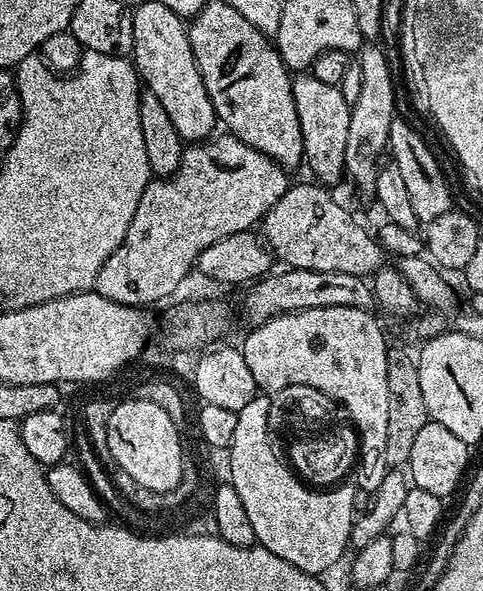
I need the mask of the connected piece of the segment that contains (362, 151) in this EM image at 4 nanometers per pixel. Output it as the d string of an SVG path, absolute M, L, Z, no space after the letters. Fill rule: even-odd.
M363 44L356 59L360 63L360 96L350 107L348 119L348 144L344 146L345 176L354 180L354 185L362 193L373 194L380 162L390 143L392 123L396 120L394 97L396 80L389 71L388 59L381 44Z

